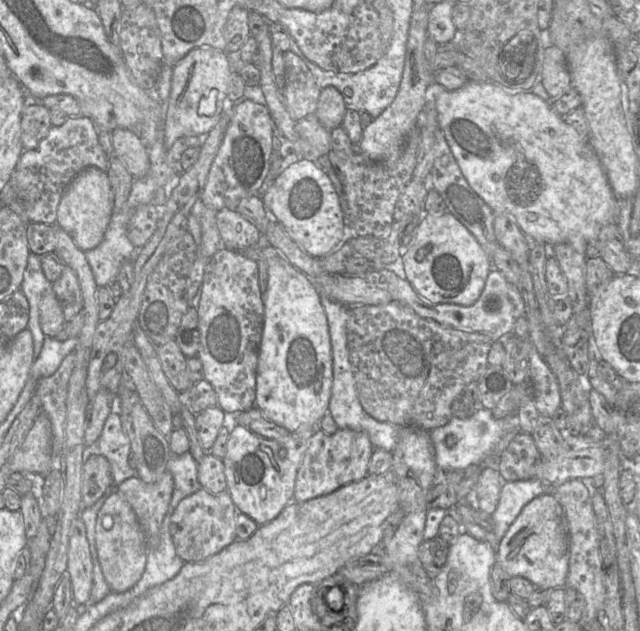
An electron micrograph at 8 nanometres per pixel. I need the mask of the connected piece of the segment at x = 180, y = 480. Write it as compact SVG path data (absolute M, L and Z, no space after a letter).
M190 452L182 455L173 455L168 462L167 471L172 474L174 489L170 501L170 507L174 510L178 504L201 489L198 482L198 463Z

